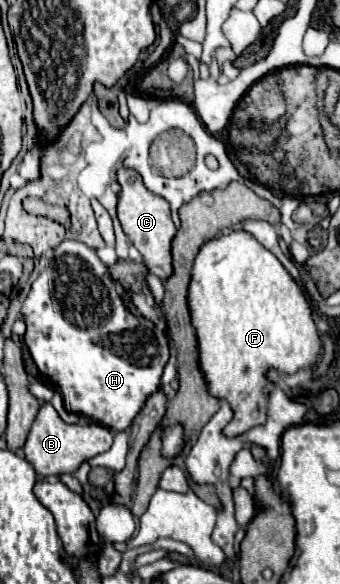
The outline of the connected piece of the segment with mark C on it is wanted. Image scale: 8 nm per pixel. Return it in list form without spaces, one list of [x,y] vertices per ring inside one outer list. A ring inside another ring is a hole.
[[[118,170],[118,184],[122,188],[118,196],[118,218],[124,232],[142,254],[146,268],[160,280],[168,280],[168,276],[172,276],[172,240],[176,236],[176,226],[172,222],[168,202],[148,192],[140,180],[140,174],[134,170]]]

